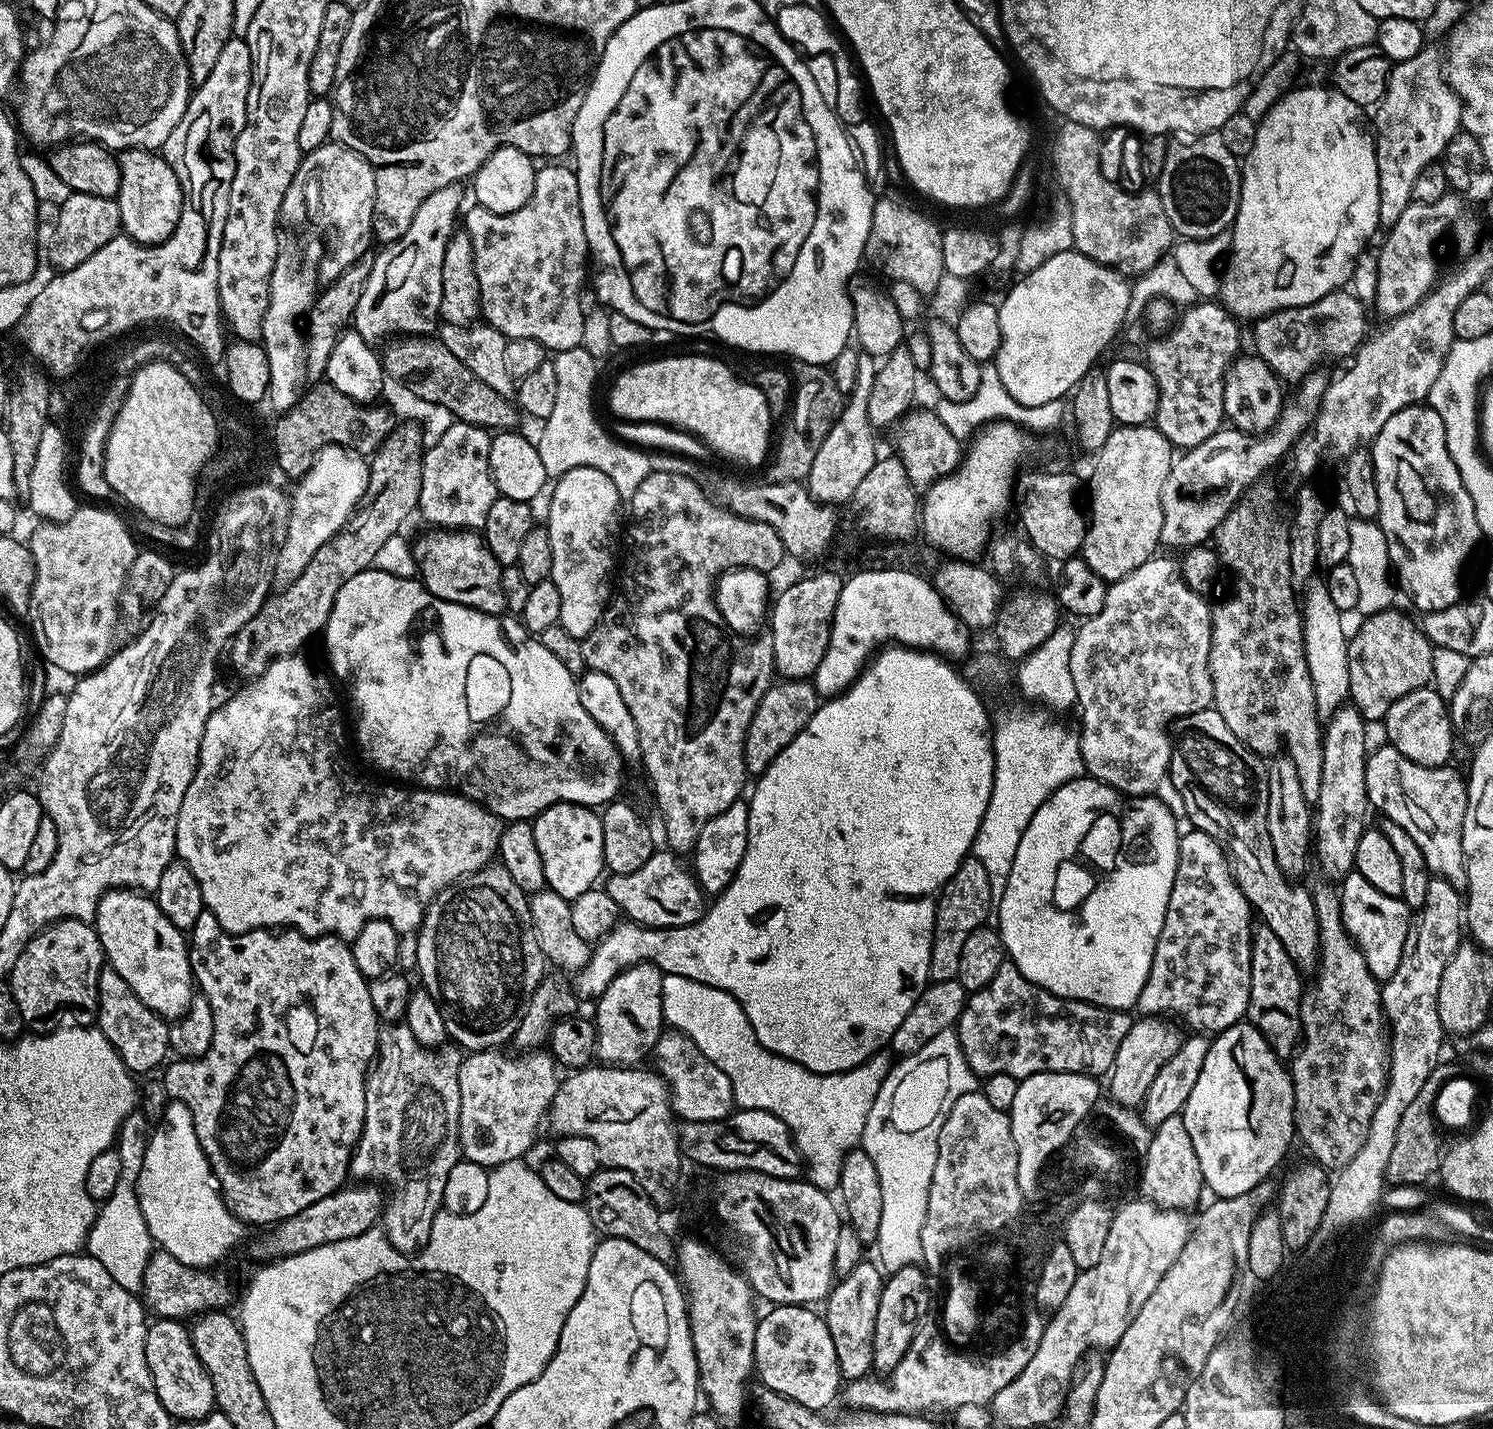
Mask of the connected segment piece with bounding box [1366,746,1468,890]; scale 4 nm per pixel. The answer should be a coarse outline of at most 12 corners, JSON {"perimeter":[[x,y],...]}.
{"perimeter":[[1383,746],[1368,803],[1402,826],[1428,870],[1468,887],[1468,781]]}

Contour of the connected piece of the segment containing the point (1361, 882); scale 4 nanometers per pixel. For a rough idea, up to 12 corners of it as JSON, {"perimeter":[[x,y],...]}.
{"perimeter":[[1358,871],[1339,885],[1344,928],[1374,978],[1392,979],[1410,909]]}

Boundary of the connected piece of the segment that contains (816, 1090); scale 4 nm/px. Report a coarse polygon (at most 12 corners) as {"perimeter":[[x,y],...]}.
{"perimeter":[[665,975],[665,1021],[786,1122],[835,1189],[892,1069],[811,1072],[758,1042],[728,992]]}

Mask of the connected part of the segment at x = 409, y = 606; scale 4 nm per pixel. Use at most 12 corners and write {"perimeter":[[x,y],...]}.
{"perimeter":[[369,566],[323,628],[355,743],[504,822],[626,761],[519,619]]}

